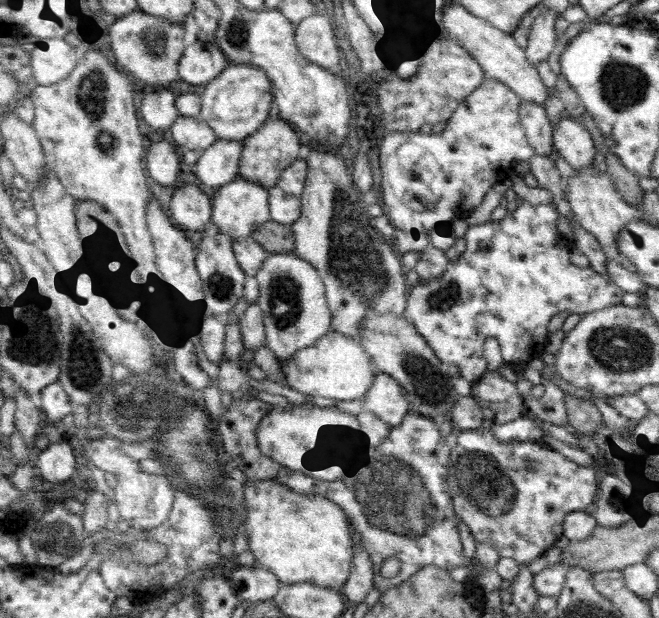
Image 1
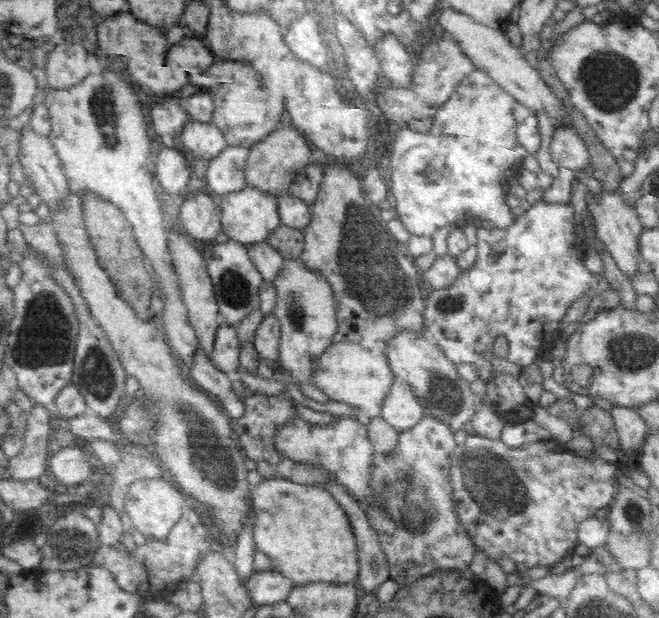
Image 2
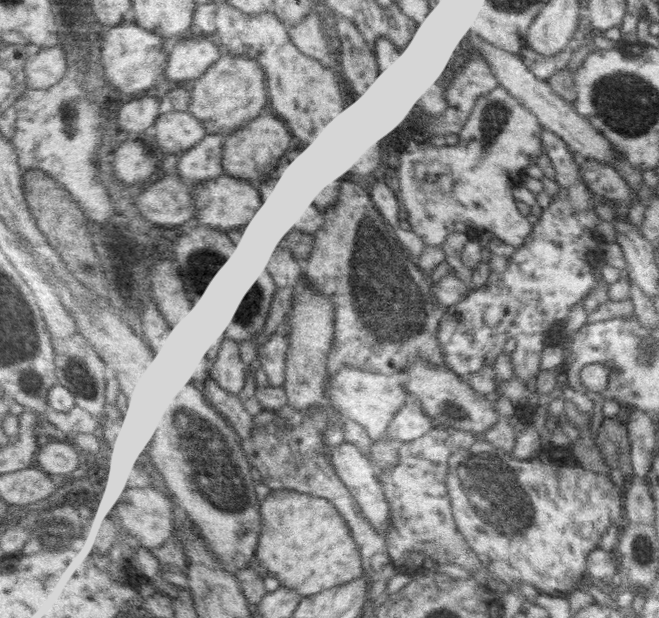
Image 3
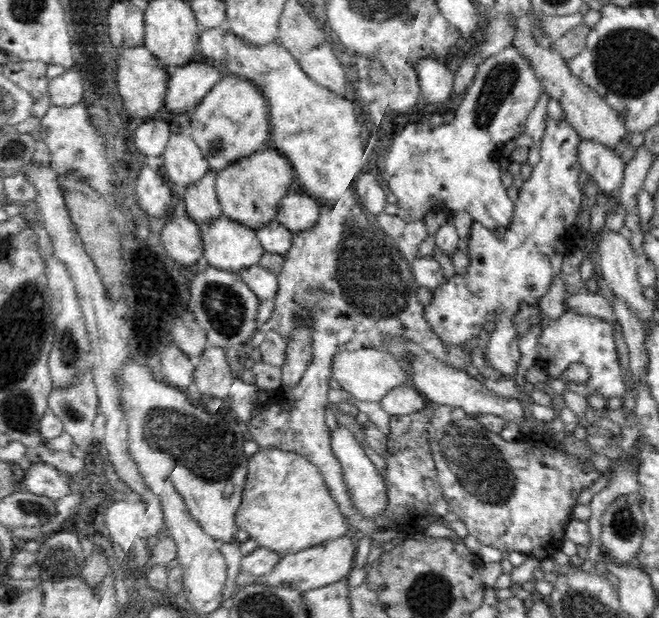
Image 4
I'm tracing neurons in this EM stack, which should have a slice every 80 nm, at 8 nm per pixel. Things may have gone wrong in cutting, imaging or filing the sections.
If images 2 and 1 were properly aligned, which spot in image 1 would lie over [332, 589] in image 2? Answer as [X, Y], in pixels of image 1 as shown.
[320, 586]

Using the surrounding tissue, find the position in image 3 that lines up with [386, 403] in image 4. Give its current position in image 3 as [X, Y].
[397, 428]

